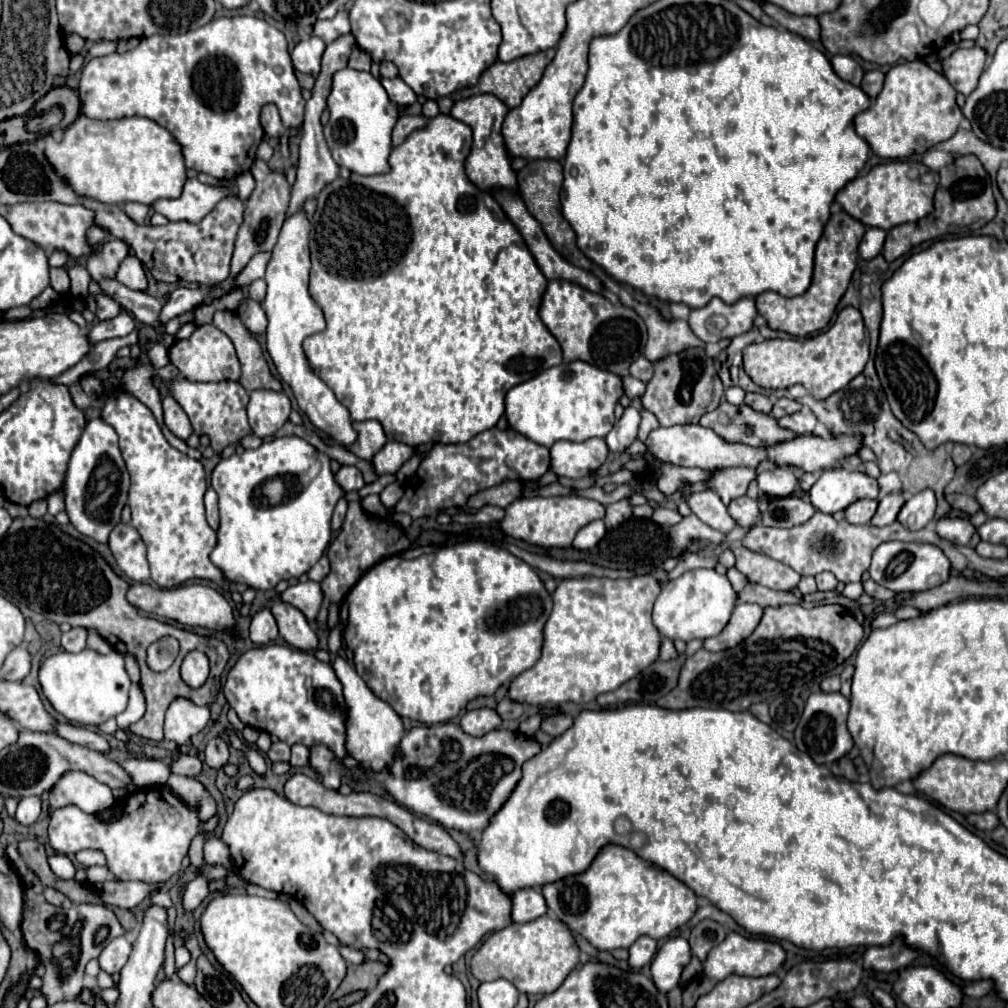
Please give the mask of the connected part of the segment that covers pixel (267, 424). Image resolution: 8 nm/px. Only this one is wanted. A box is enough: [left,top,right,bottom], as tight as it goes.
[247,390,291,438]

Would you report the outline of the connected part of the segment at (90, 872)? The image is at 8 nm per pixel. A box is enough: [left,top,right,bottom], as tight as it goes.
[87,866,109,884]

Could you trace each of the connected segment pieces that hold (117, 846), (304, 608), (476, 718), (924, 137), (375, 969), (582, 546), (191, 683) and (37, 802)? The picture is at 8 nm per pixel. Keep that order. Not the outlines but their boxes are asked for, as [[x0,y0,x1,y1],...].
[[49,786,219,882],[279,580,323,622],[461,708,501,736],[855,60,963,158],[333,962,387,998],[573,520,605,550],[181,650,209,688],[17,796,41,826]]

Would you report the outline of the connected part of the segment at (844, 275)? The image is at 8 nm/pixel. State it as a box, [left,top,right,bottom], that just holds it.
[755,210,865,336]

